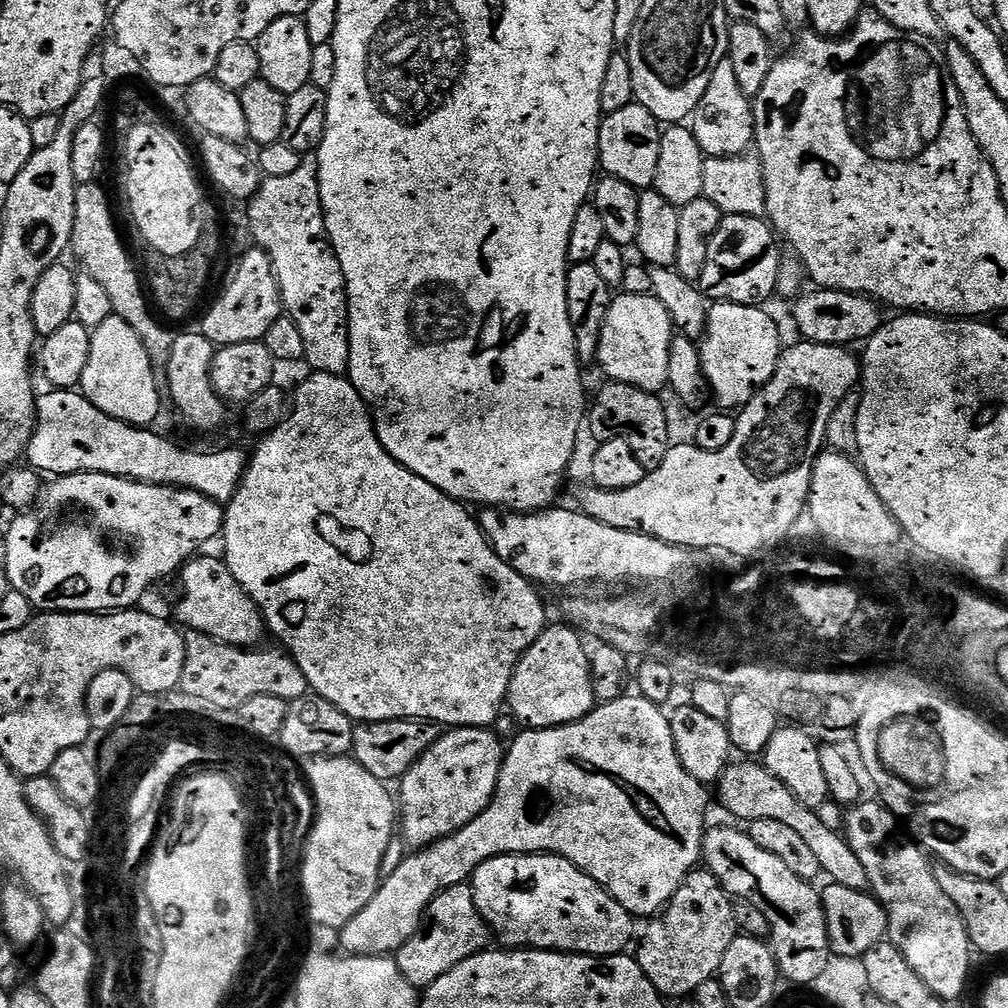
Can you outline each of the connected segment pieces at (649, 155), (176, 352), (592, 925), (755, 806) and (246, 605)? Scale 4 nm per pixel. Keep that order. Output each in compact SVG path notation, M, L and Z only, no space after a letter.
M634 102L630 106L622 106L622 110L607 113L600 121L599 167L607 175L630 182L630 186L637 190L651 189L656 182L661 131L660 121L641 104Z
M203 331L184 332L177 335L170 350L170 394L174 408L192 428L200 432L216 432L224 424L226 401L212 385L212 358L214 345L204 337Z
M509 854L482 862L472 875L470 887L474 906L489 929L509 949L541 948L543 952L571 952L578 956L618 956L632 940L634 917L594 878L561 856L551 854Z
M744 762L748 764L729 763L720 775L718 789L720 788L720 800L724 808L732 816L737 816L743 822L761 820L762 818L774 818L774 822L786 822L807 844L812 853L818 857L820 871L831 883L850 886L850 890L865 891L868 888L866 869L862 862L858 862L858 854L849 846L847 839L841 833L829 830L818 818L816 809L806 806L795 794L786 787L780 779L760 762Z
M197 555L180 569L179 580L180 601L176 604L175 619L185 629L201 632L235 648L249 650L255 649L259 645L256 643L266 636L264 613L252 601L250 594L238 582L238 578L230 574L227 564L219 555Z

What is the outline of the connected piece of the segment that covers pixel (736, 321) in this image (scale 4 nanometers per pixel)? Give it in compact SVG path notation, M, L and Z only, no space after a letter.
M716 302L708 309L708 325L699 341L704 377L721 409L739 410L766 387L780 361L780 328L760 306Z

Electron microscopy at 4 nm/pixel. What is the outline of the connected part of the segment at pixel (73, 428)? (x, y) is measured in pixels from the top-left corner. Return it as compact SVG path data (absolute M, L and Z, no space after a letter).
M48 390L36 401L36 429L28 443L26 460L37 473L49 472L49 477L69 476L79 472L97 472L121 476L127 480L141 480L147 484L170 484L178 488L189 488L208 496L221 506L228 505L240 489L244 471L248 469L249 453L240 448L224 448L221 452L191 452L180 449L172 440L152 432L151 427L127 424L118 418L110 418L98 406L94 406L79 391Z

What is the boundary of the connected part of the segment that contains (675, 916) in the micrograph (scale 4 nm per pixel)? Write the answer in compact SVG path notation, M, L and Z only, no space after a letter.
M707 870L691 872L667 908L649 924L652 925L640 944L640 953L635 953L634 959L656 991L665 998L691 997L702 982L713 979L720 971L722 957L730 942L734 942L738 934L733 897Z

